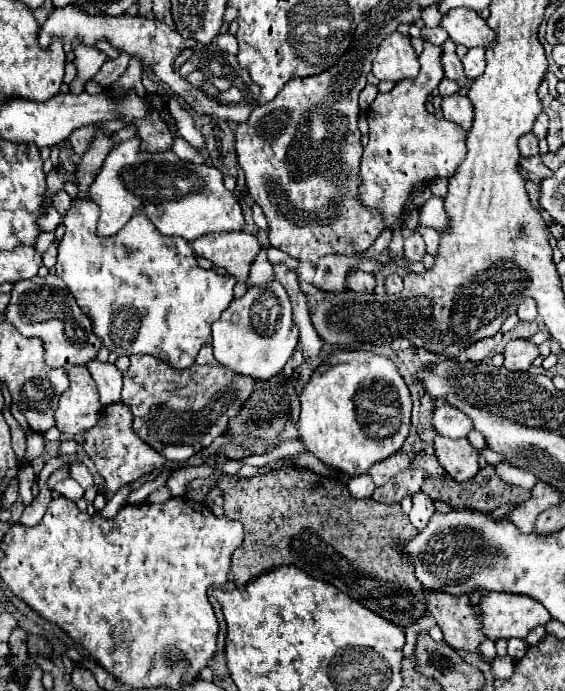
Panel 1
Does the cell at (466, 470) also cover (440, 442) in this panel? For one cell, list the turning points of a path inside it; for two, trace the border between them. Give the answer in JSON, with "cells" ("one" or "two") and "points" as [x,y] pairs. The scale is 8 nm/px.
{"cells":"one","points":[[458,451]]}

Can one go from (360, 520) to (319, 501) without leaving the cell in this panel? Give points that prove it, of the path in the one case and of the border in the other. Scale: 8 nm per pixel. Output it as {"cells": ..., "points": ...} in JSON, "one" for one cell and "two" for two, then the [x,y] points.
{"cells":"one","points":[[354,511]]}

